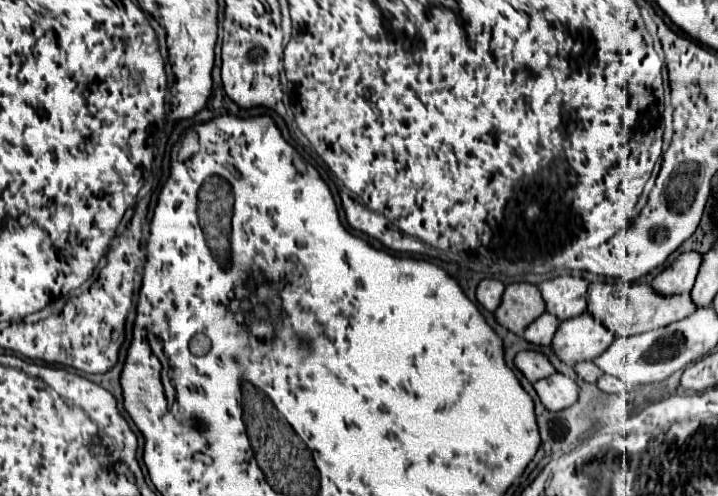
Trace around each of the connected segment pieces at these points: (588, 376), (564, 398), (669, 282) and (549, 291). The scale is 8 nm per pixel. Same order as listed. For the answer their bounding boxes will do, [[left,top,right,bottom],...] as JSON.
[[575,362,601,384],[533,372,579,412],[651,252,701,296],[539,276,587,320]]

